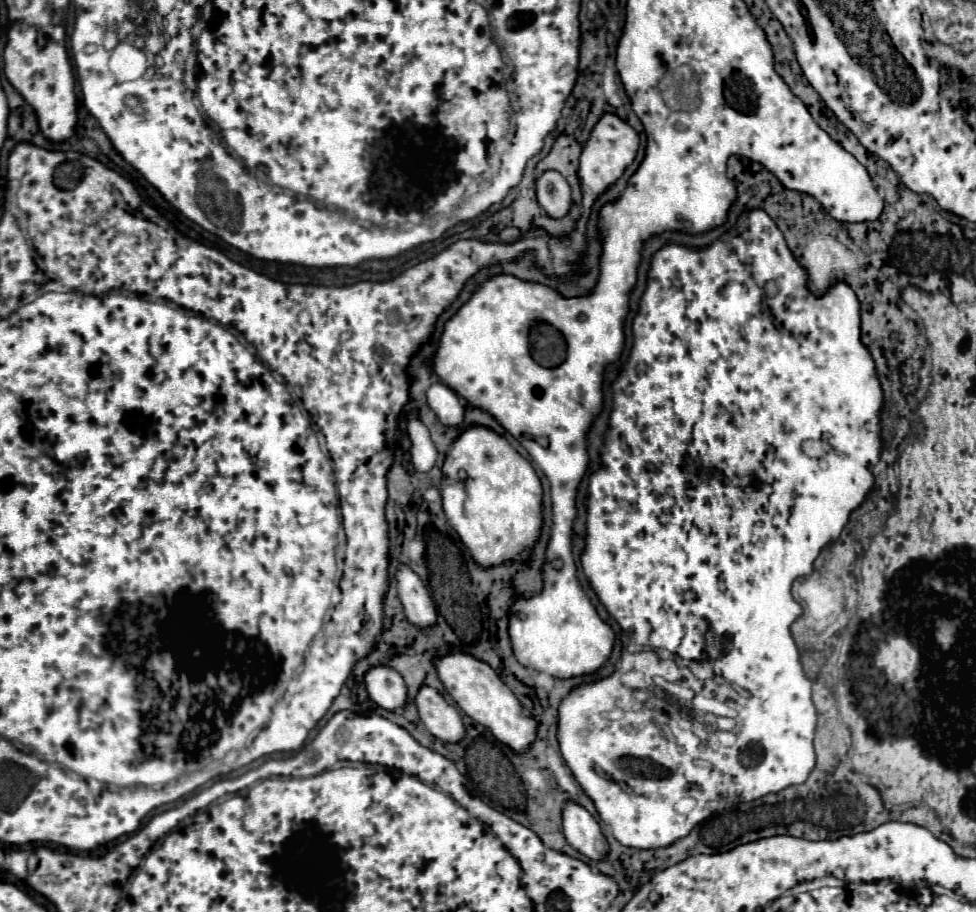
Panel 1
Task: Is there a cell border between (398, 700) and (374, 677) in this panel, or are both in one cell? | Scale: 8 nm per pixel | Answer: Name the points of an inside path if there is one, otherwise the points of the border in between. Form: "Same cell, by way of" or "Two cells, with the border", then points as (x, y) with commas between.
Same cell, by way of (384, 693)

